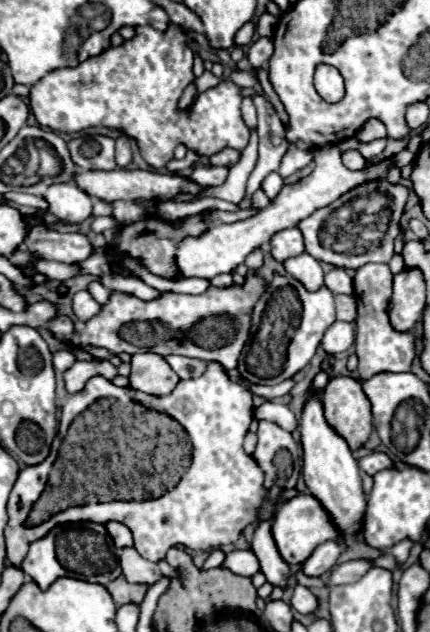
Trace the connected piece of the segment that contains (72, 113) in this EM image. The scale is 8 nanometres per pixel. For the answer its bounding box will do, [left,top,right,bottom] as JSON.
[30,26,250,170]

